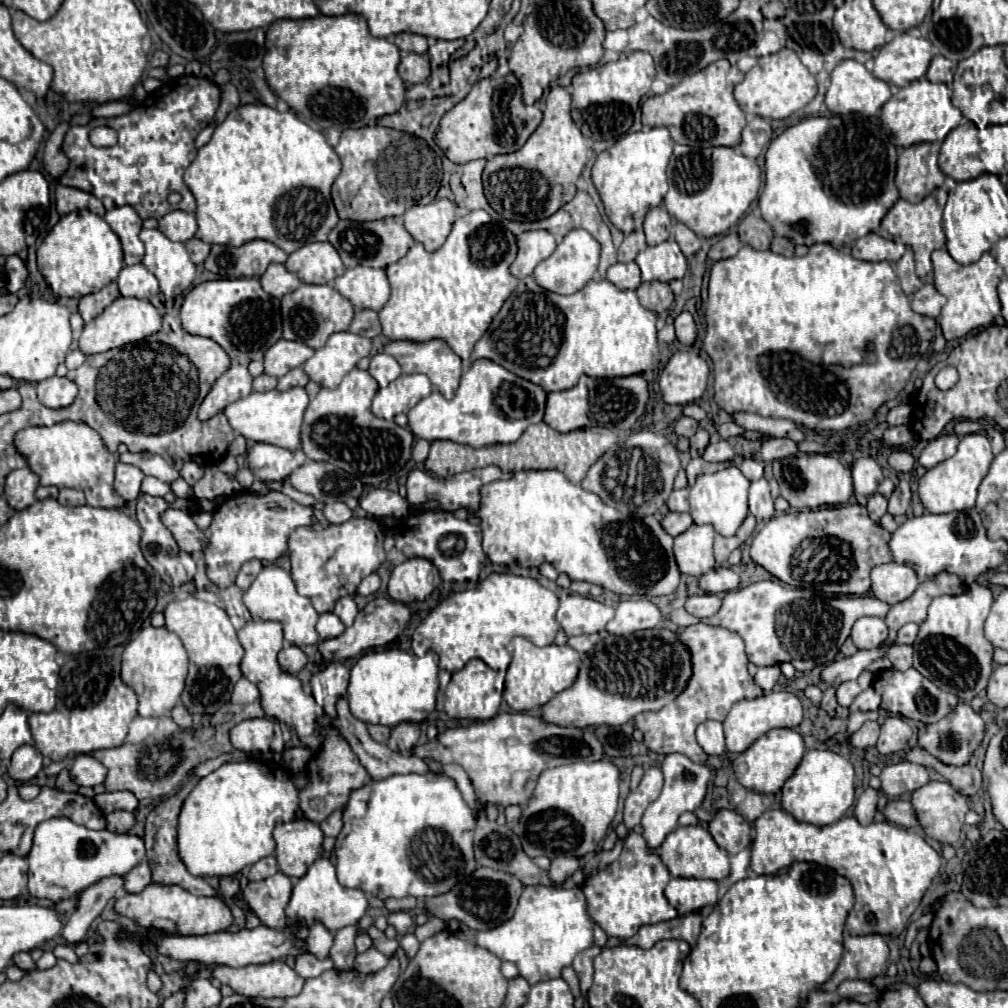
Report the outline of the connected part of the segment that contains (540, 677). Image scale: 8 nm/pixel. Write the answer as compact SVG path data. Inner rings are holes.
M514 638L512 640L512 662L506 671L496 670L496 688L502 690L502 698L508 702L508 706L516 712L534 710L544 706L552 696L558 692L570 688L578 676L580 666L580 654L566 646L544 646L538 648L526 638Z

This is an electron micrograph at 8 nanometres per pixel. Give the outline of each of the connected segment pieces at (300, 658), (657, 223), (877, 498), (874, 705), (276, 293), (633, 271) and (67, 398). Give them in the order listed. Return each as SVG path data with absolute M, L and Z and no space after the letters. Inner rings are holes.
M288 646L278 654L278 662L280 662L282 670L286 670L290 674L298 674L306 666L308 658L298 646Z
M656 206L646 214L644 220L644 232L646 232L646 242L648 246L656 246L660 242L666 242L672 230L672 218L666 212L666 208Z
M878 492L868 498L868 514L870 514L870 518L874 522L878 522L880 516L886 512L886 504L888 504L886 498L882 494L878 494Z
M868 688L854 698L854 702L850 704L850 710L852 712L856 712L856 710L868 712L868 710L878 710L878 706L880 706L880 696L874 692L874 688Z
M270 264L268 270L260 276L260 284L264 286L264 290L268 294L272 294L274 298L282 298L288 292L296 290L302 282L298 280L296 274L288 272L284 268L284 264Z
M628 262L628 264L614 264L608 268L606 278L618 286L618 288L630 288L636 290L642 280L640 280L640 268L636 262Z
M52 376L52 378L46 378L42 382L38 382L36 386L36 392L38 392L38 400L48 406L48 408L64 408L64 406L70 406L78 394L78 388L74 382L70 382L68 378L58 378L58 376Z

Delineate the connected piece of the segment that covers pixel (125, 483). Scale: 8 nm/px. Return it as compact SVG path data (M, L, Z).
M116 464L116 480L114 490L128 502L136 500L140 496L140 484L144 480L144 474L140 468L130 464Z

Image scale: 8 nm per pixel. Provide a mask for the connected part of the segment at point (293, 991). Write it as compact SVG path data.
M286 962L248 964L242 968L214 966L212 976L220 984L228 984L236 994L262 996L262 998L286 998L300 994L304 978L298 976Z

